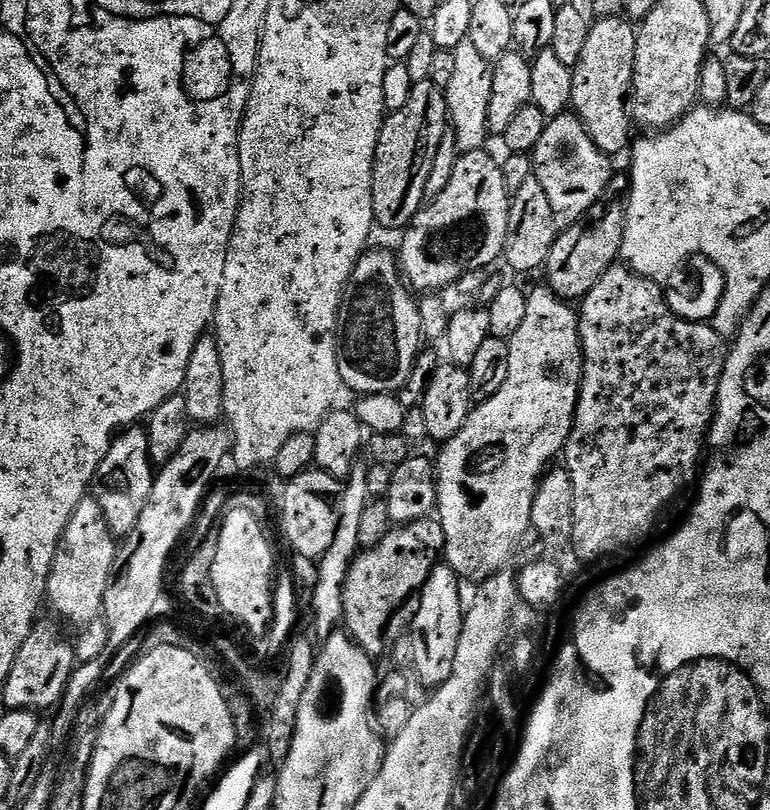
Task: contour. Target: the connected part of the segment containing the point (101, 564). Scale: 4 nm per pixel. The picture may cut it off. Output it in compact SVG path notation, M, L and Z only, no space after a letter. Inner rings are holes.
M85 498L64 527L64 537L60 539L48 575L46 600L49 605L52 603L57 617L65 616L72 624L87 626L101 615L117 551L118 540L104 517L102 506L96 498Z

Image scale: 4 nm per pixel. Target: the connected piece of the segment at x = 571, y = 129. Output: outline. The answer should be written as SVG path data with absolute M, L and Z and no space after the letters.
M564 110L547 121L541 137L531 153L536 163L535 179L546 190L546 198L550 198L550 206L557 218L576 222L583 212L588 212L600 200L600 195L608 188L612 180L612 164L609 153L601 148L588 133L588 127L572 110Z

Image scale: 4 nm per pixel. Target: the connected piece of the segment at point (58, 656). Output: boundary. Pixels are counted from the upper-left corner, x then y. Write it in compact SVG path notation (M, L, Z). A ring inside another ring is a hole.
M41 619L32 625L32 633L22 642L18 654L14 658L14 666L10 666L10 674L2 686L4 692L4 708L40 708L55 709L59 705L68 679L72 676L78 661L73 641L64 640L55 619Z

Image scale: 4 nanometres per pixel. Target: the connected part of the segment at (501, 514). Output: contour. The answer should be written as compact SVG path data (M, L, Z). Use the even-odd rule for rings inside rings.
M548 286L536 288L527 293L526 316L522 320L522 326L507 341L506 367L504 381L500 389L493 394L489 400L484 400L471 409L465 424L457 430L446 443L440 452L440 460L435 461L436 466L436 508L438 519L444 526L444 550L443 559L455 569L456 573L465 581L476 580L483 582L498 572L505 571L509 567L512 555L516 547L524 540L524 535L530 532L532 525L532 507L536 502L536 494L549 471L552 459L565 451L568 437L572 435L572 424L576 421L576 404L580 400L580 382L584 374L584 350L580 346L580 322L575 314L573 305L568 300L556 295Z

